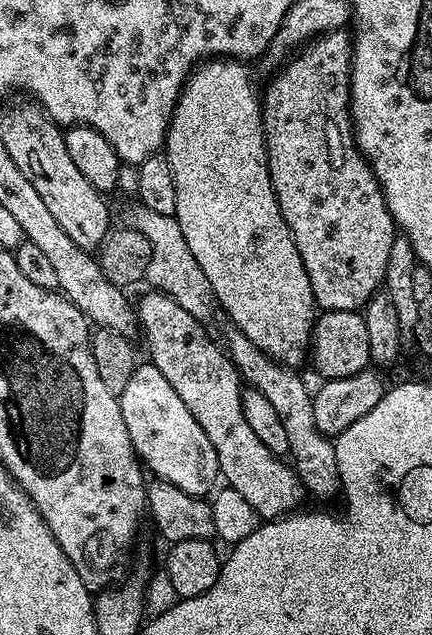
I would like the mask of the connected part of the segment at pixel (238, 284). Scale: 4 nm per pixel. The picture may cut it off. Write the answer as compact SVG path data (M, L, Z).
M212 58L196 67L183 85L183 93L171 116L171 125L167 131L167 142L165 155L173 170L173 186L177 186L177 210L175 221L181 226L181 234L185 234L185 242L189 242L189 250L193 258L197 258L197 266L205 274L205 278L211 287L211 295L214 303L219 304L227 311L227 316L232 320L234 327L249 342L253 342L262 352L272 356L288 368L298 369L302 360L306 361L309 356L309 345L311 342L311 329L315 326L317 319L317 305L313 298L313 286L309 286L309 274L305 274L305 266L301 262L301 254L297 254L297 246L291 237L289 226L279 209L279 203L275 197L275 191L271 185L271 175L267 165L267 137L263 134L263 109L261 107L260 93L255 93L251 85L251 72L248 65L242 60L234 58Z

